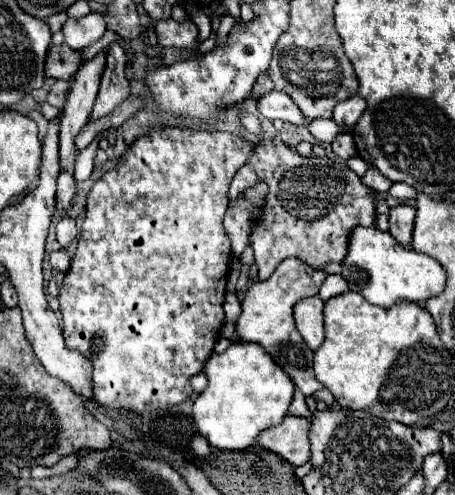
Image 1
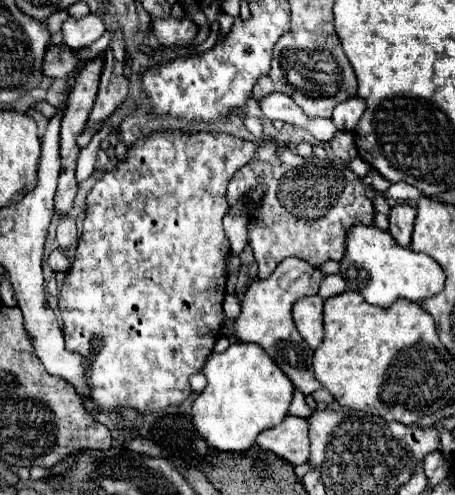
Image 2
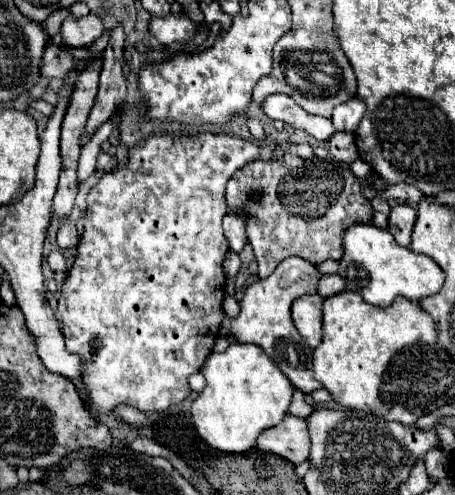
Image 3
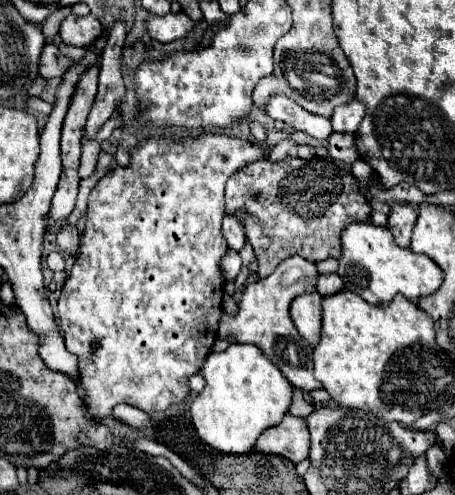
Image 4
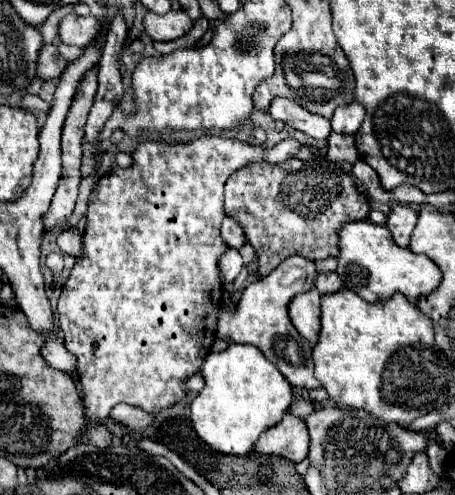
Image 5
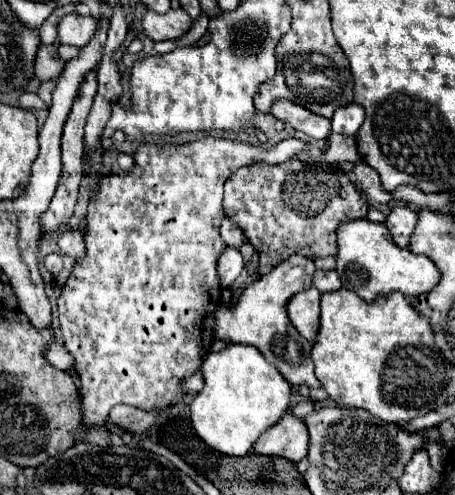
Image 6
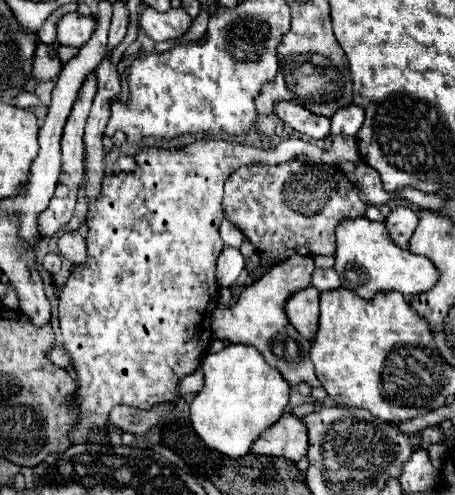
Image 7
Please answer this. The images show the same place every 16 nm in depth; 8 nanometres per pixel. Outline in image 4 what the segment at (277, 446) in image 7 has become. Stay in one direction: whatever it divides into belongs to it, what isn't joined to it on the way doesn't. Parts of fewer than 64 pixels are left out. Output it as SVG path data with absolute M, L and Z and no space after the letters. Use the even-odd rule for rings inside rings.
M286 414L278 426L268 428L258 436L256 450L272 452L282 458L288 458L294 464L300 464L302 460L308 458L310 452L306 420Z

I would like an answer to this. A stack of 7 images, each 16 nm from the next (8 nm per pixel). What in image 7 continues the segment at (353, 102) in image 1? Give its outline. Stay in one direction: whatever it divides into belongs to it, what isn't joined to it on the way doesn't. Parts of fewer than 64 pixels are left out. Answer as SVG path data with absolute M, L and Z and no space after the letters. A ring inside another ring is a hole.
M350 104L348 108L338 108L336 116L332 116L332 134L340 136L356 136L364 122L364 110L356 104Z

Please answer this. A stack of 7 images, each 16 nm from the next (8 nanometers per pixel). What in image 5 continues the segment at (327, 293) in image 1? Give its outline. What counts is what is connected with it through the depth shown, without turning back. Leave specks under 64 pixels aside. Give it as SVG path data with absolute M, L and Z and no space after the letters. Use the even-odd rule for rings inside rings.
M318 272L318 278L316 278L316 290L324 296L324 294L332 294L332 292L338 292L342 288L342 280L336 272L330 272L330 274L324 274L324 272Z

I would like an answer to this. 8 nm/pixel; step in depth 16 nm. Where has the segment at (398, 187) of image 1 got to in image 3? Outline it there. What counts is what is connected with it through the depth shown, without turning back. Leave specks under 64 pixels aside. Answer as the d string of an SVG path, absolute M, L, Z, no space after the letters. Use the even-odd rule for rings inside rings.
M398 182L398 184L390 186L390 188L385 191L379 191L372 186L370 187L373 192L380 192L384 198L394 198L394 200L398 200L398 202L414 202L414 204L418 204L418 202L422 200L422 196L424 196L418 188L414 188L414 186L406 184L406 182Z

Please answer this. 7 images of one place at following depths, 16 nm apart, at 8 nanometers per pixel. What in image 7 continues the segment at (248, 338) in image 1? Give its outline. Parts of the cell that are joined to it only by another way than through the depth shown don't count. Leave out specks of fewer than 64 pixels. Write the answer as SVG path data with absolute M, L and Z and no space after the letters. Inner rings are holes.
M290 256L288 260L276 264L268 274L246 286L240 294L240 298L224 310L224 316L220 318L220 328L216 330L216 336L224 342L232 344L246 344L254 346L268 364L272 364L288 384L298 386L302 382L310 384L312 388L320 386L314 364L310 360L310 342L292 328L284 304L294 294L308 286L312 286L312 272L314 272L314 260L308 256Z

